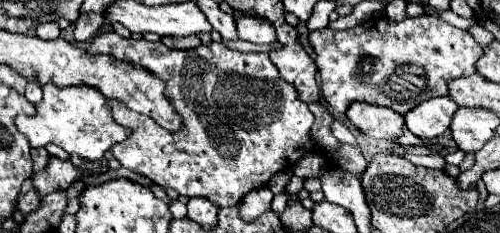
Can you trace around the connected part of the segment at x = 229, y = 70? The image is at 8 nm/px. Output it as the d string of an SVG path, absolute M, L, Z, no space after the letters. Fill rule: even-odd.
M115 31L101 33L97 35L91 45L87 47L91 55L103 53L111 55L117 61L127 61L131 65L139 65L151 75L159 77L165 81L165 91L167 99L173 103L175 111L181 115L183 125L179 131L167 131L146 115L139 115L131 111L125 103L117 99L107 99L107 105L113 113L115 123L131 129L131 135L113 145L111 153L113 157L127 169L137 171L145 177L149 177L153 183L161 185L163 189L171 187L179 195L185 197L205 197L217 207L231 207L239 203L249 191L257 187L265 187L267 181L279 173L279 171L291 171L293 165L305 157L307 153L317 153L327 159L331 167L337 167L345 173L361 175L367 167L367 161L361 153L359 147L355 145L339 145L335 151L317 151L323 147L317 147L317 143L311 139L311 125L313 125L313 115L307 109L307 105L299 99L297 89L281 79L279 71L275 71L271 59L267 53L243 53L243 51L233 51L227 49L223 43L211 41L209 45L189 49L189 51L179 51L179 49L169 49L161 41L149 43L145 39L123 39ZM227 95L227 105L217 105L217 99L223 99Z

